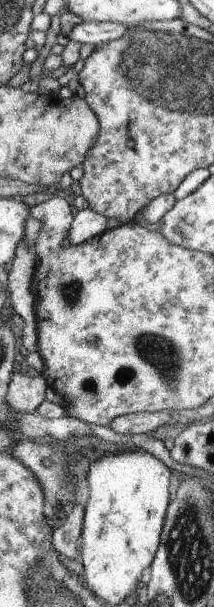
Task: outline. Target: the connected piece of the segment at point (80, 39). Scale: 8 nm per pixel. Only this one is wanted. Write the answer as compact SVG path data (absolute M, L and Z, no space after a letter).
M83 21L81 24L73 26L66 38L80 45L91 44L98 46L99 44L116 40L119 36L124 36L127 28L127 25L123 26L123 24L113 22Z

